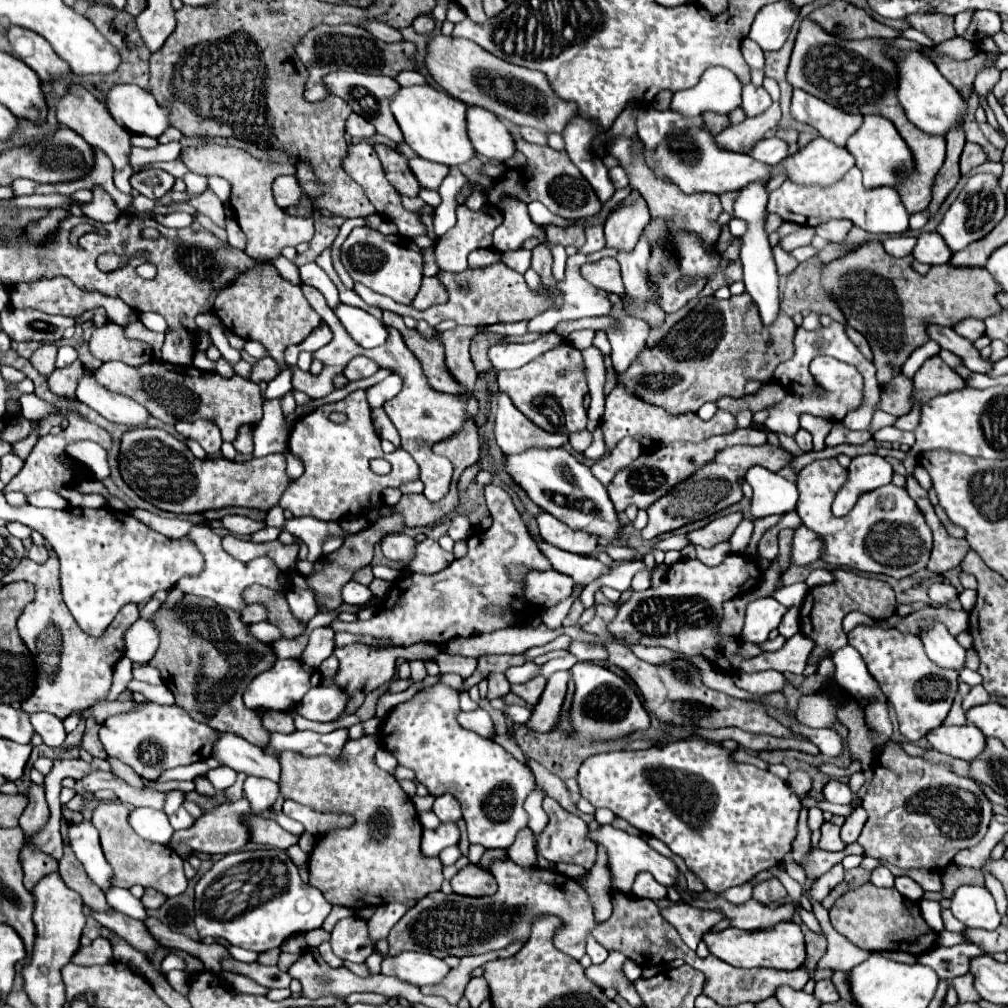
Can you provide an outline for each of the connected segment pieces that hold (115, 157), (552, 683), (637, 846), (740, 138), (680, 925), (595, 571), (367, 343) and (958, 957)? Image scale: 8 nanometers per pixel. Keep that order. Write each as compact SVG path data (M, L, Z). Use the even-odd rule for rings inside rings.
M73 84L69 88L69 92L57 102L57 120L63 126L75 130L89 144L93 144L97 150L105 152L111 158L115 170L123 170L125 166L129 166L129 154L131 154L131 148L133 148L131 146L131 134L123 126L119 126L113 120L113 116L109 114L109 110L105 108L105 104L99 102L93 94L89 94L83 86Z
M555 672L549 680L547 686L539 698L539 702L531 710L531 718L527 720L527 726L537 732L549 732L557 720L559 708L565 698L567 690L567 680L569 672Z
M607 824L607 826L601 826L597 832L589 832L589 838L593 842L601 842L609 852L609 870L613 874L613 890L623 890L625 894L629 894L633 878L639 872L647 872L647 870L663 886L675 886L679 880L679 868L675 866L675 862L671 858L659 854L657 850L653 850L641 836L631 836L623 830L617 830L611 824Z
M773 102L773 106L765 114L761 114L757 118L745 118L741 124L725 128L721 134L715 136L715 142L717 142L717 146L721 146L725 150L749 154L749 150L759 140L763 140L769 130L773 130L777 126L779 118L781 118L779 104Z
M679 902L673 904L669 908L661 908L663 918L667 918L667 922L671 922L677 932L681 934L683 942L693 948L699 944L701 936L719 920L723 920L723 912L721 910L705 910L705 908L695 908L687 902Z
M547 542L539 544L541 552L549 558L551 566L561 572L561 574L569 574L575 584L587 586L593 580L605 576L609 572L609 566L601 564L597 558L593 556L579 556L579 554L569 554L565 550L557 550L553 546L549 546Z
M339 304L335 314L341 320L341 324L345 326L345 330L351 334L351 338L363 348L383 346L389 338L387 326L361 308Z
M957 944L953 948L931 948L925 954L919 956L921 964L927 964L929 968L935 970L935 974L943 982L951 982L957 976L963 976L969 972L969 958L971 956L981 956L983 950L979 950L975 944Z

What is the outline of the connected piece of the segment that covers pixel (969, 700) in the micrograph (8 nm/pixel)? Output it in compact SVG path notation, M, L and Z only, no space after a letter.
M979 684L979 686L973 686L971 688L971 692L963 698L963 710L967 712L969 708L973 708L973 706L979 706L979 704L985 704L985 702L989 702L991 700L991 696L987 694L987 690Z

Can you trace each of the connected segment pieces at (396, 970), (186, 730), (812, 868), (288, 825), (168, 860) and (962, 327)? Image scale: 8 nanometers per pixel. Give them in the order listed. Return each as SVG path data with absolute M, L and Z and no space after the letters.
M405 952L393 958L385 958L381 964L381 972L387 976L399 976L405 982L413 982L415 986L437 984L451 972L451 966L433 954L425 952Z
M147 702L133 712L107 718L99 730L99 740L107 754L129 764L141 778L147 780L157 778L167 768L209 758L215 738L217 734L213 728L195 722L179 706L161 706L153 702Z
M857 842L845 846L841 852L825 852L821 848L813 848L799 866L805 870L807 878L817 878L825 874L831 866L839 864L847 854L863 854L863 848Z
M271 810L269 812L265 812L263 814L263 818L271 818L271 820L277 820L287 832L291 832L291 834L303 834L305 832L305 828L301 826L301 822L297 822L297 820L291 820L291 818L287 818L283 812L281 814L271 814Z
M105 802L95 808L93 824L101 834L101 848L107 858L107 862L113 868L111 884L119 888L131 888L133 884L141 884L145 888L155 888L167 898L179 896L187 888L187 878L183 874L183 860L173 852L169 846L153 844L143 840L133 832L133 828L127 824L129 808L121 802Z
M971 318L969 322L959 322L953 330L957 330L957 334L967 338L969 342L975 342L977 338L981 338L985 334L985 324L983 322L973 322L973 318Z

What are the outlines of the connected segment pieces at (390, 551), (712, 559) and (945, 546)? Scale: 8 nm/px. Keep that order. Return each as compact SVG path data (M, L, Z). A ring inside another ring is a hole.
M387 534L381 540L381 548L383 548L385 558L397 560L403 564L409 564L413 560L415 546L417 546L415 538L407 536L407 534Z
M721 542L713 548L703 548L703 546L695 546L695 548L697 548L697 558L709 566L721 564L725 560L725 556L729 554L729 542Z
M905 458L903 460L905 468L907 468L907 492L909 496L917 502L919 510L923 512L931 532L933 532L933 550L931 550L931 560L927 564L927 570L935 572L935 574L945 574L947 570L959 566L959 562L965 558L965 554L969 552L969 544L967 540L957 540L957 538L951 538L943 524L939 522L929 498L927 498L927 490L921 488L921 484L913 478L913 468L915 468L915 458Z

